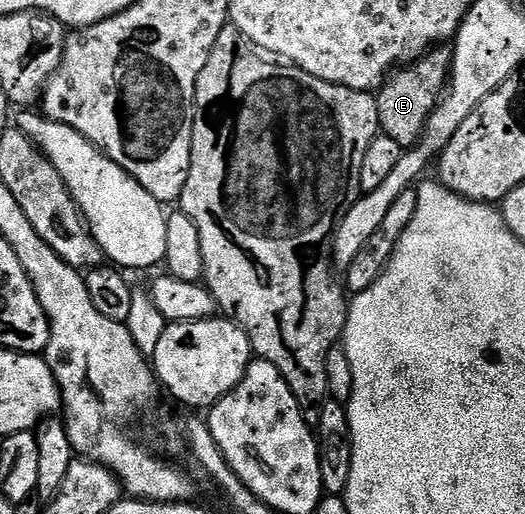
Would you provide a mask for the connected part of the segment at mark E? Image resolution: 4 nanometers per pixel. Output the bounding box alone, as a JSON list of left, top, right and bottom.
[374,47,452,150]

